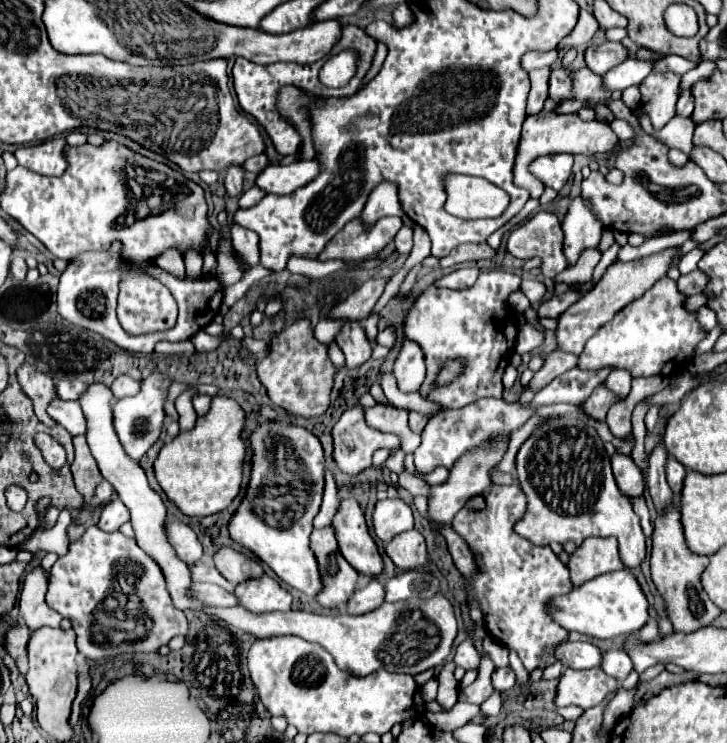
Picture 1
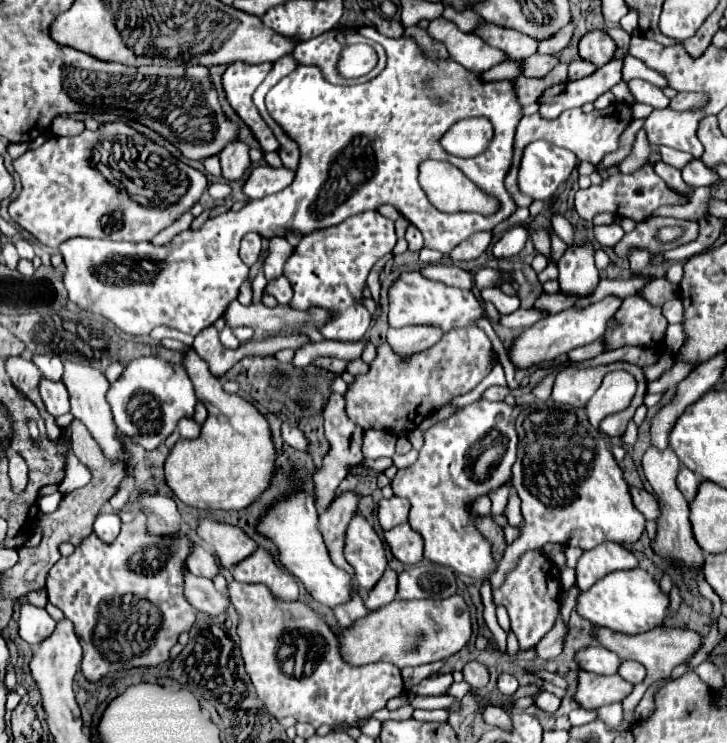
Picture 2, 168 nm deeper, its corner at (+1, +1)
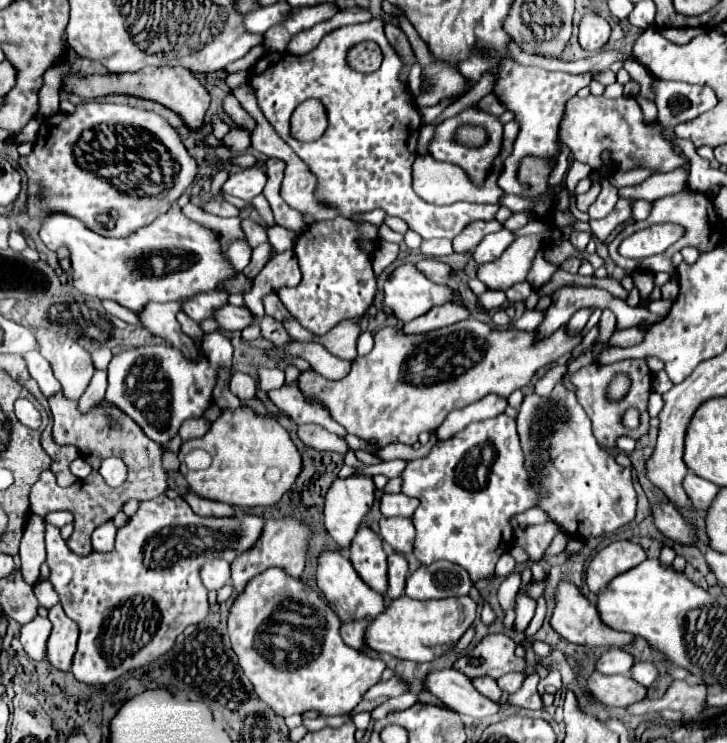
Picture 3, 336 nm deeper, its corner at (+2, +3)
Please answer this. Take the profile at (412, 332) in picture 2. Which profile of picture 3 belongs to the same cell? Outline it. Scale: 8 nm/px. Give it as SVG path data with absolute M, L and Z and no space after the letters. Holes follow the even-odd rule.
M447 302L447 304L441 304L441 306L433 306L427 314L407 322L403 326L403 332L405 334L421 334L421 332L437 330L437 328L443 328L443 326L451 326L459 320L465 320L469 314L471 312L465 306Z

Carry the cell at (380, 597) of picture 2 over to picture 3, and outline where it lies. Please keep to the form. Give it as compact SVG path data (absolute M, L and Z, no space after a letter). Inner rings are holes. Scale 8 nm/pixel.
M391 552L389 554L389 588L387 598L399 598L405 590L405 578L407 578L409 562L403 554Z

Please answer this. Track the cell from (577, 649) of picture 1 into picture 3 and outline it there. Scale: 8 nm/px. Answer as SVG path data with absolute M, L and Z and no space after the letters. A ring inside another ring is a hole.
M613 648L613 650L607 650L599 658L597 670L601 674L629 674L629 670L631 670L633 664L635 664L635 658L629 652Z

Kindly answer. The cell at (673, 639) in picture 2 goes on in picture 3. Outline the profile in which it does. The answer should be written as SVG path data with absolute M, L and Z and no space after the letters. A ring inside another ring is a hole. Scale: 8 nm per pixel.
M559 582L557 590L555 590L555 608L551 614L551 626L555 632L559 632L565 640L573 642L573 644L587 644L587 646L623 646L627 642L633 640L631 634L623 634L617 632L613 628L609 628L607 624L601 622L599 612L595 606L591 606L591 602L581 594L581 590L571 584L571 582Z

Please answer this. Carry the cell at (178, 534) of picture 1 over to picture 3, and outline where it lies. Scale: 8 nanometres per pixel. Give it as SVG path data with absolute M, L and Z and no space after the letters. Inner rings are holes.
M211 560L201 568L201 580L207 590L223 588L231 578L231 566L225 560Z

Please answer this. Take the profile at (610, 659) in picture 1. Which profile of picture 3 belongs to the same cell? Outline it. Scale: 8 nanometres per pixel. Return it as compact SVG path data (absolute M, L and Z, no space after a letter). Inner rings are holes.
M637 662L631 668L631 678L637 680L639 684L647 686L647 688L657 680L657 676L659 676L659 672L657 672L657 668L651 662Z

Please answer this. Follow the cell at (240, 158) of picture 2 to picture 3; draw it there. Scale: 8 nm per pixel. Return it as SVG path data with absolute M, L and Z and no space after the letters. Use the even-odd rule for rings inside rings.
M231 128L225 138L223 138L223 144L225 148L229 148L231 152L245 152L249 146L251 146L251 140L249 140L249 132L245 128Z

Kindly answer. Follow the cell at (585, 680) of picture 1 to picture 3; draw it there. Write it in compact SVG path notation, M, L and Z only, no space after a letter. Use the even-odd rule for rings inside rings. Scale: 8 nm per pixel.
M593 672L587 684L599 702L613 708L625 708L633 702L641 702L647 696L647 688L629 676L605 676Z

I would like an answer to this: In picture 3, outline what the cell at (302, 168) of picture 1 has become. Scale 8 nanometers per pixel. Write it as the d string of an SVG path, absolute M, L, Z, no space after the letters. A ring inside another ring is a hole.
M253 166L253 168L239 170L239 172L231 174L227 178L227 182L221 186L221 192L251 202L257 194L263 192L265 182L267 182L267 174L261 168Z

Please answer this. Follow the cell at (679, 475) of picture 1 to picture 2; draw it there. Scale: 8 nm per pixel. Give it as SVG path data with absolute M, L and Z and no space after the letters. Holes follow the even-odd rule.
M682 466L680 468L680 472L678 472L678 490L684 494L684 498L690 502L692 498L694 498L694 494L696 494L696 490L698 490L698 484L700 484L700 478L692 472L692 470L688 470L686 466Z

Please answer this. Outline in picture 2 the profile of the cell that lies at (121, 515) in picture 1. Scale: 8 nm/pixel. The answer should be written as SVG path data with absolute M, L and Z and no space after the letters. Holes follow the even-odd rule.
M100 514L94 522L94 532L100 540L112 542L120 534L120 516L118 514Z

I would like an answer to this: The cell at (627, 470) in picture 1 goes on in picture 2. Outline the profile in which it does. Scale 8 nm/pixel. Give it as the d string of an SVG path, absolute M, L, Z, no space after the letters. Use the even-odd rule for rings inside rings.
M630 486L630 494L632 494L632 500L634 500L634 506L644 514L646 520L656 520L658 518L658 502L656 498L646 492L644 488L634 488Z

